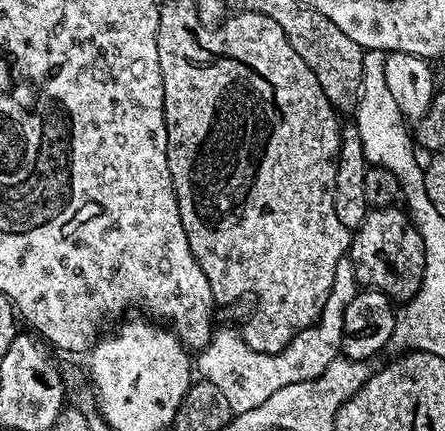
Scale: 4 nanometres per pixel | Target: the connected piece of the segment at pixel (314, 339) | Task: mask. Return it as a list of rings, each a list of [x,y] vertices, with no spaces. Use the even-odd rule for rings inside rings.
[[[346,255],[341,257],[332,280],[332,291],[315,325],[305,328],[293,336],[291,343],[277,353],[255,352],[247,347],[240,330],[234,326],[216,328],[213,337],[195,359],[195,369],[204,381],[214,383],[226,396],[227,405],[236,415],[259,407],[268,396],[287,387],[288,384],[306,382],[318,378],[329,363],[340,356],[341,341],[345,330],[345,313],[349,303],[359,291],[354,265]]]

